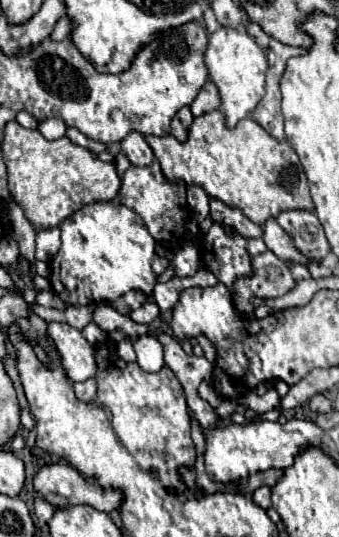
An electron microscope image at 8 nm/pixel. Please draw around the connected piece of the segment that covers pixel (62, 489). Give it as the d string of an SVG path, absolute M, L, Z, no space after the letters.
M43 465L39 467L35 479L33 479L33 487L39 495L43 495L53 507L61 507L61 505L89 505L97 511L103 511L107 515L115 515L121 509L123 503L123 491L115 489L115 487L101 487L97 483L89 483L75 467L67 467L67 465Z

